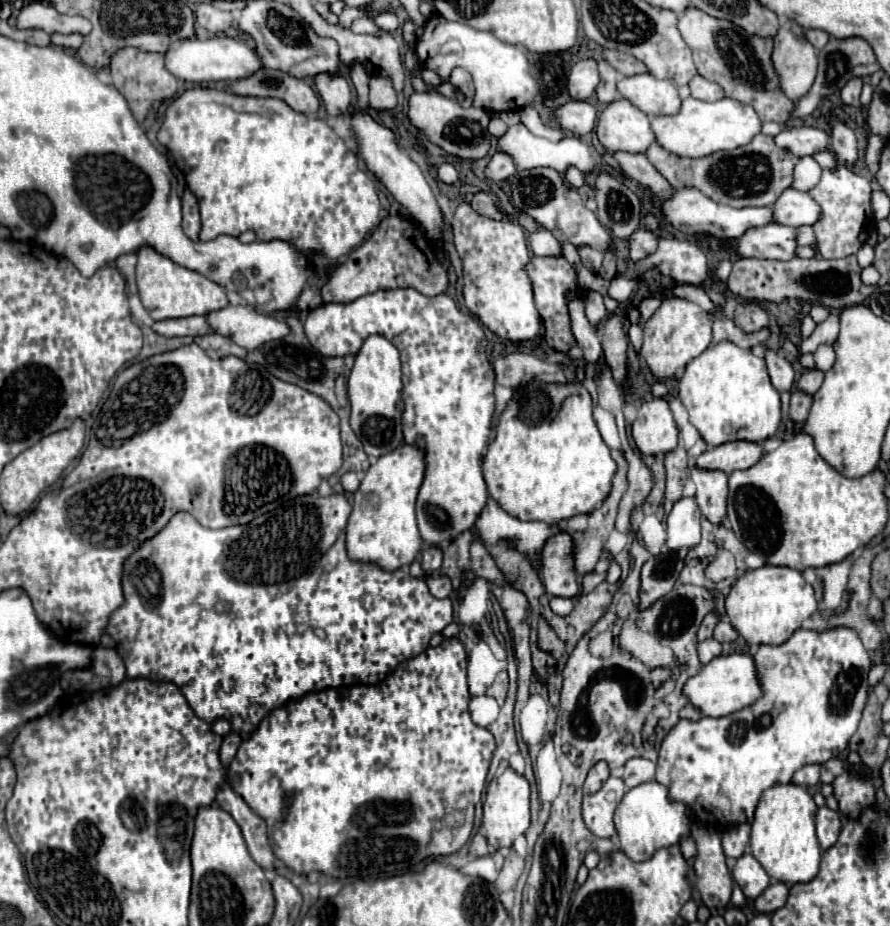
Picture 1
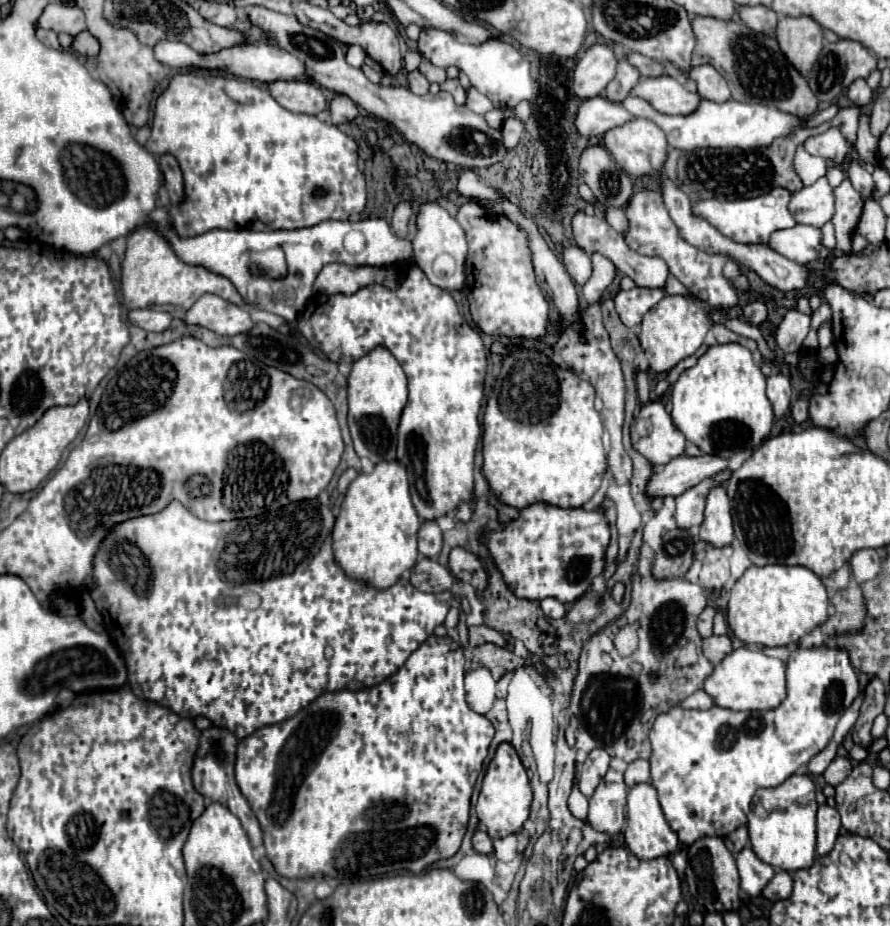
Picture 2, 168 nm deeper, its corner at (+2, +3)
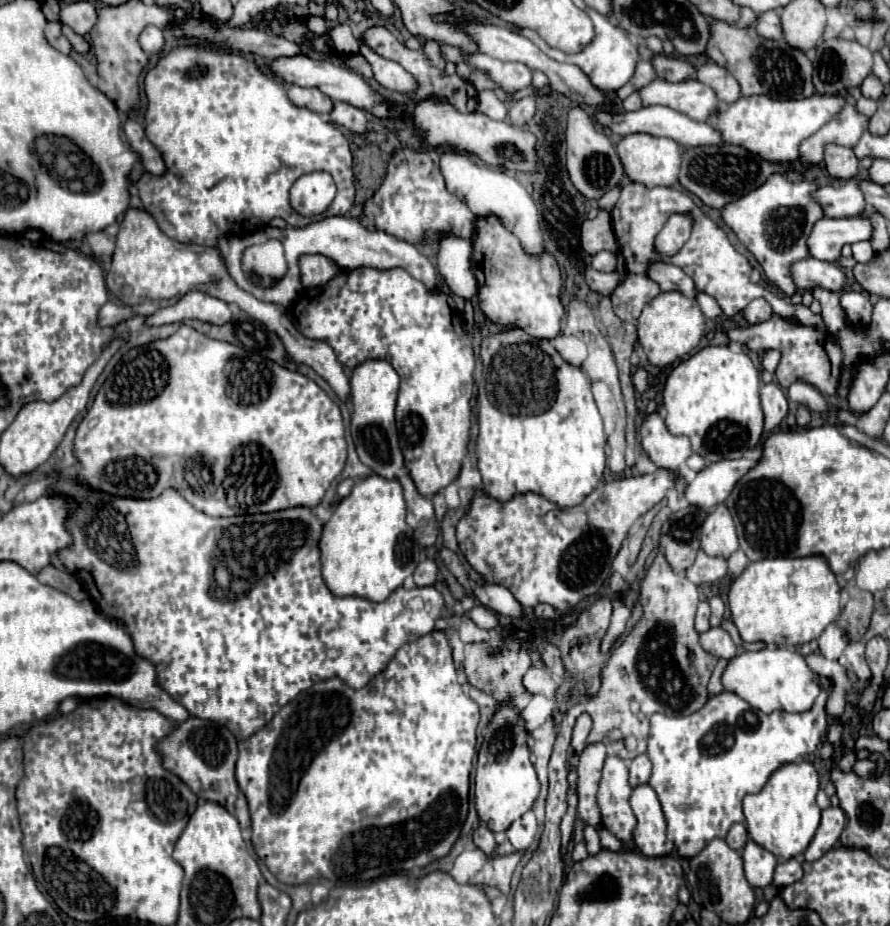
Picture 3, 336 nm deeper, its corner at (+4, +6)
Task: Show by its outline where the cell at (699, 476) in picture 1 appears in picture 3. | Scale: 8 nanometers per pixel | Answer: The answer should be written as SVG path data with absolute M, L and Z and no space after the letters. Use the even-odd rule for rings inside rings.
M725 505L713 509L707 521L703 523L701 549L711 557L723 557L723 559L727 559L731 553L739 549L735 523Z

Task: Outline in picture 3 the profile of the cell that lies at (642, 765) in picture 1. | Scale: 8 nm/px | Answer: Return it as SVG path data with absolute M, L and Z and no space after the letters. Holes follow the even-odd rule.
M639 755L629 763L629 783L631 787L645 785L651 777L651 761L647 755Z

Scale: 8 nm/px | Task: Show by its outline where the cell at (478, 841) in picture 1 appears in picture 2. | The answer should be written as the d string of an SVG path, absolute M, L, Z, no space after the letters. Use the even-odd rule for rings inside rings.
M479 828L475 834L473 834L473 848L481 854L491 854L493 852L493 846L491 846L491 838L487 836L487 832L483 828Z

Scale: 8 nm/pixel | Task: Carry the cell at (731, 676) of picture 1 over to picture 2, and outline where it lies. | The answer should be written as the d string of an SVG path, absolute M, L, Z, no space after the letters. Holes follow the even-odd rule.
M743 646L727 654L727 658L715 666L715 670L705 678L703 690L719 708L769 710L779 706L779 702L785 698L785 664L783 660L769 658L755 648Z

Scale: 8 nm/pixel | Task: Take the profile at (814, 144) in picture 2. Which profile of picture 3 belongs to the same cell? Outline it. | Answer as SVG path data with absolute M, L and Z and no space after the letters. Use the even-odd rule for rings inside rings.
M829 145L825 147L825 167L833 179L853 179L859 171L859 159L849 147Z

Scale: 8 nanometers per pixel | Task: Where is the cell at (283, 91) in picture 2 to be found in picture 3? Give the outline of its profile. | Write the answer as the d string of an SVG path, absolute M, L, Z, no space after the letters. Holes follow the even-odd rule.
M291 85L287 89L287 95L293 105L311 109L315 113L331 113L331 109L333 109L333 101L319 89L305 89L305 87Z

